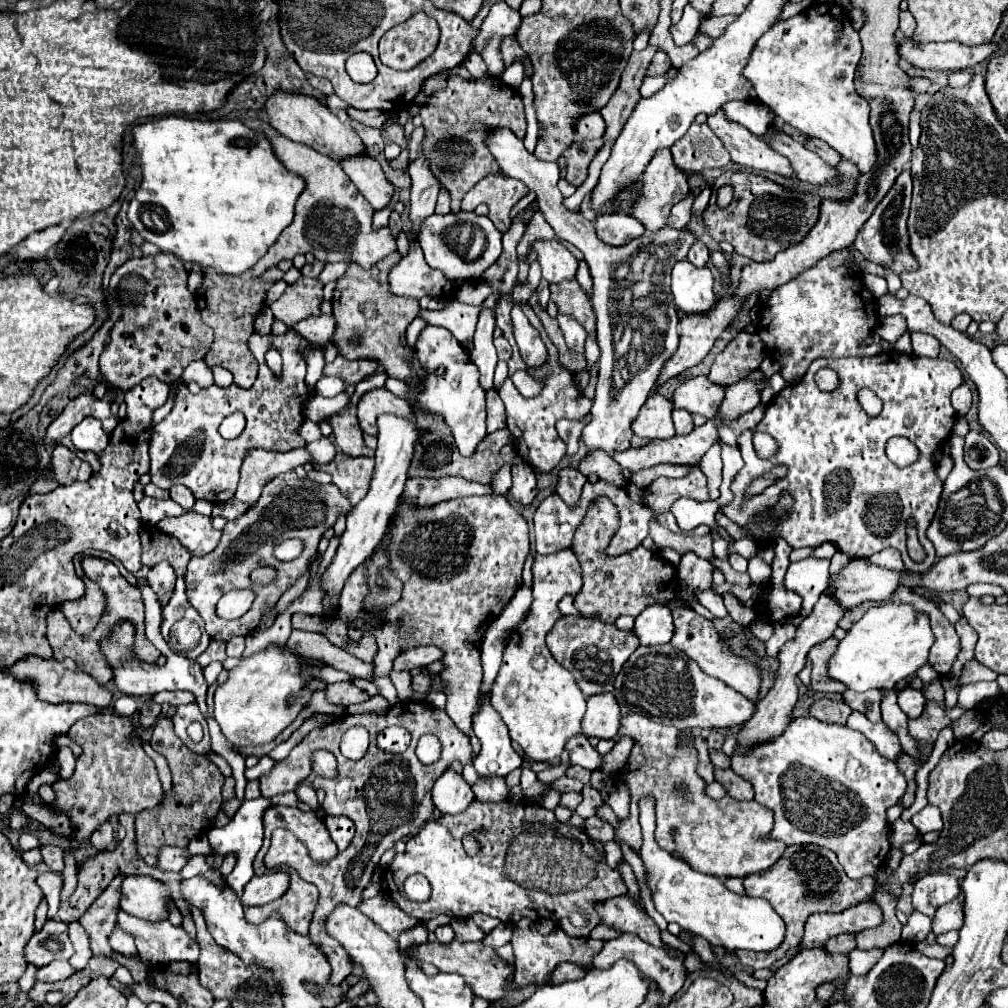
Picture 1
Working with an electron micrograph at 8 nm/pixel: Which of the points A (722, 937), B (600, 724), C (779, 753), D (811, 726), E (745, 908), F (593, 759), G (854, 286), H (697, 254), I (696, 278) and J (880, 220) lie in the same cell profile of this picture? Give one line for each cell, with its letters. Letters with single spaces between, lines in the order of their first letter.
A E
B
C D
F
G
H
I
J

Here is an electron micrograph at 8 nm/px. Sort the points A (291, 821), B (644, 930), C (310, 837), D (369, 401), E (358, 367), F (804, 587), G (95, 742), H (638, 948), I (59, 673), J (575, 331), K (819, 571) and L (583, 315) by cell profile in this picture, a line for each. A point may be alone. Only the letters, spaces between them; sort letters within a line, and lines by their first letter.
A C
B
D
E
F K
G
H
I
J
L

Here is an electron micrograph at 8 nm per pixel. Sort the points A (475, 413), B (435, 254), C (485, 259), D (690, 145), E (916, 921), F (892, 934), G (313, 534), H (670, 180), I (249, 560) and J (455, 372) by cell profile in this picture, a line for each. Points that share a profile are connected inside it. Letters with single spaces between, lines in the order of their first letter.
A J
B C
D
E
F
G I
H

